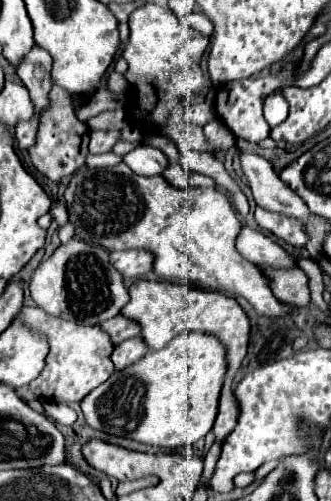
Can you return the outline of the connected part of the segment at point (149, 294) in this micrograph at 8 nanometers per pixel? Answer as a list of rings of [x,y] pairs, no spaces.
[[[137,279],[131,287],[129,287],[129,303],[121,309],[121,315],[137,321],[141,325],[141,337],[145,339],[145,343],[149,345],[149,349],[157,351],[163,349],[173,337],[177,337],[181,331],[203,331],[203,333],[211,333],[215,337],[219,337],[227,349],[227,377],[225,377],[225,385],[221,391],[221,401],[219,401],[219,413],[215,419],[215,427],[213,433],[217,437],[217,441],[223,441],[237,425],[237,417],[239,417],[239,405],[235,399],[235,393],[231,389],[231,381],[235,371],[239,369],[245,353],[247,353],[247,345],[249,345],[249,317],[245,315],[245,311],[239,307],[239,303],[233,297],[221,295],[217,291],[205,291],[199,289],[191,283],[169,283],[169,281],[147,281],[147,279]]]

